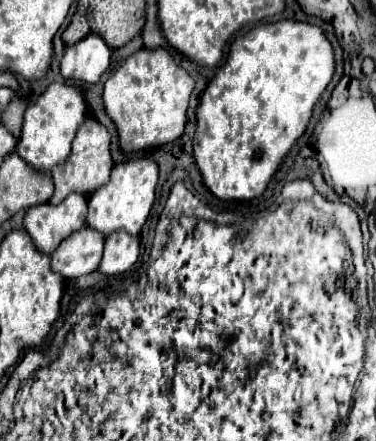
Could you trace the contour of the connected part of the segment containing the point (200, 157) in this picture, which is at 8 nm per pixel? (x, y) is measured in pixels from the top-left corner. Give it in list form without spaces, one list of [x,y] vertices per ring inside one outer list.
[[[294,19],[262,23],[232,41],[224,65],[208,83],[196,109],[194,159],[206,187],[218,199],[254,199],[264,193],[290,147],[302,137],[312,109],[334,77],[334,49],[318,25]]]

